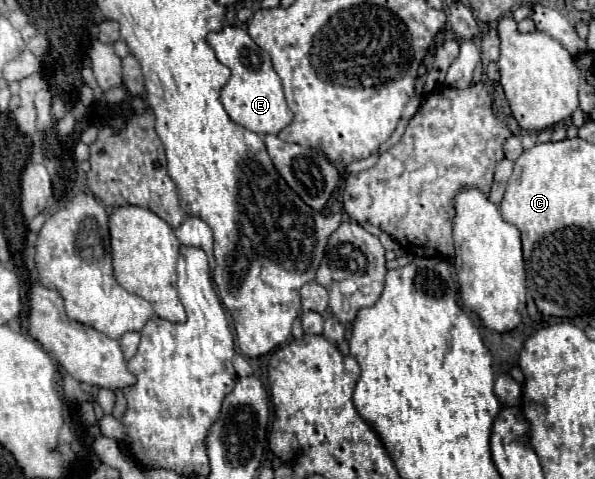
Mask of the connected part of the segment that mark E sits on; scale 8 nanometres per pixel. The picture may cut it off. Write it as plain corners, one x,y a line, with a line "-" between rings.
223,27
219,33
209,33
207,43
215,51
219,63
231,69
231,79
221,91
221,103
227,115
259,135
277,135
287,127
287,123
291,123
291,109
285,103
281,81
271,65
271,57
247,35
247,31
239,27

